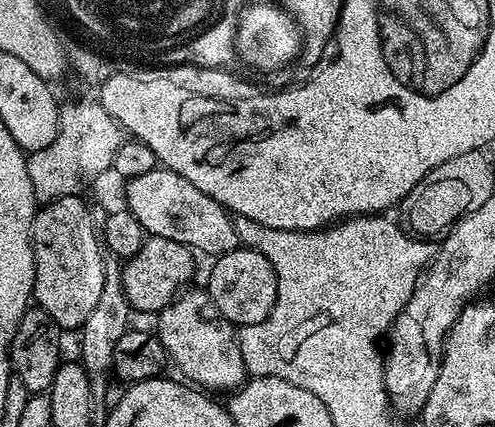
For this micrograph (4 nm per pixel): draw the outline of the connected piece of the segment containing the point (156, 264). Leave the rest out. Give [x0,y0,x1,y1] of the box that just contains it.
[120,235,196,313]

